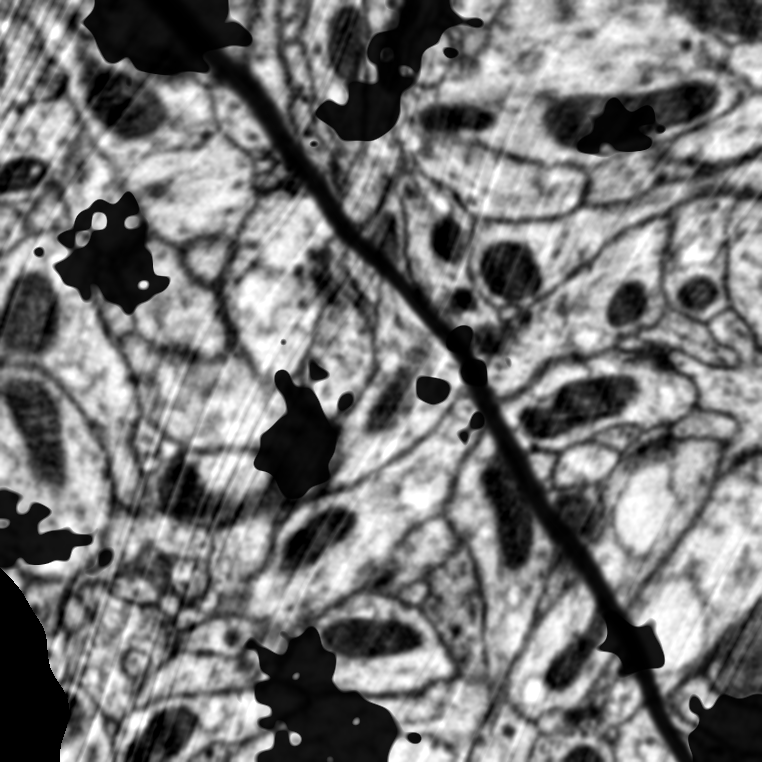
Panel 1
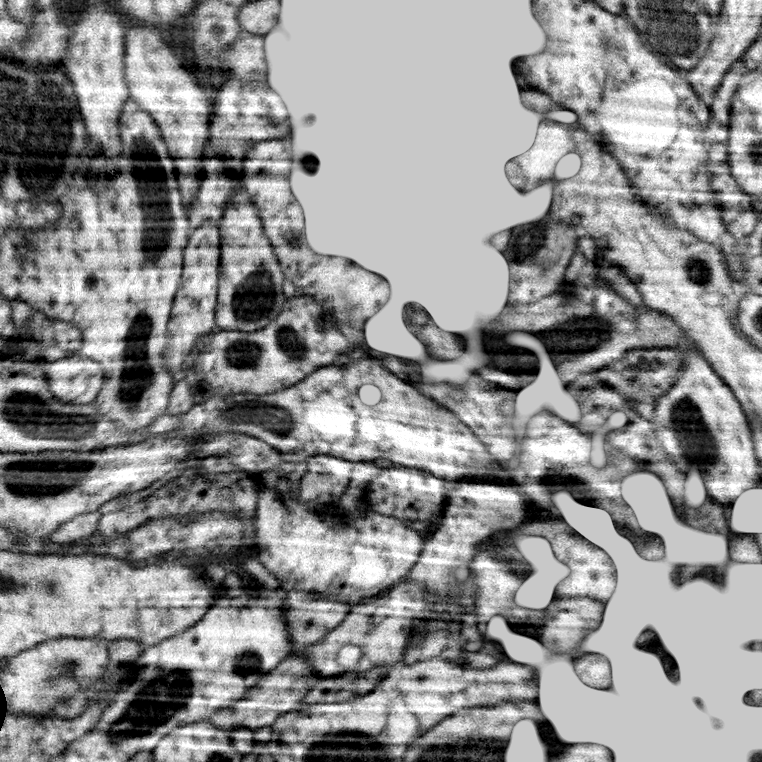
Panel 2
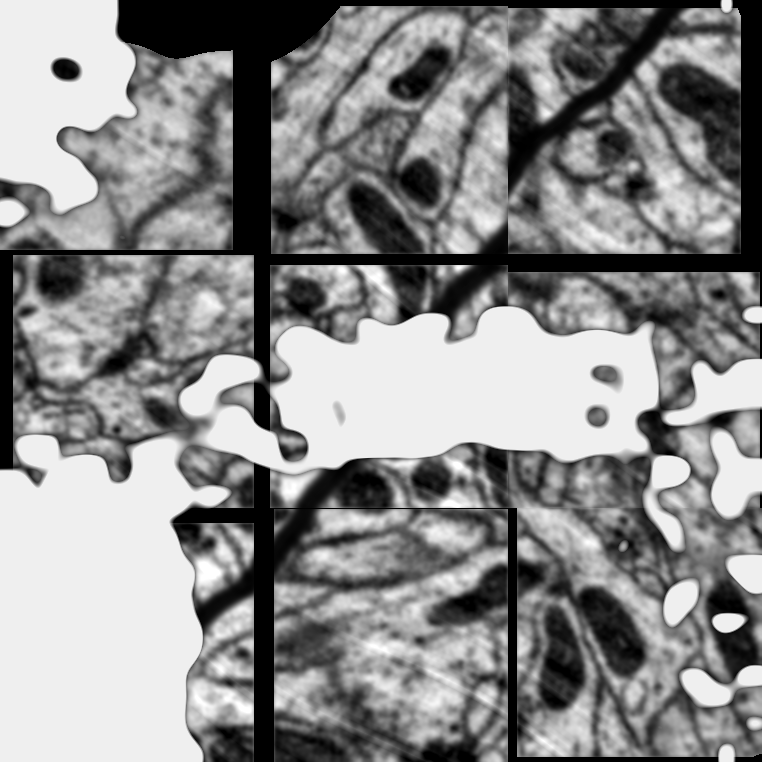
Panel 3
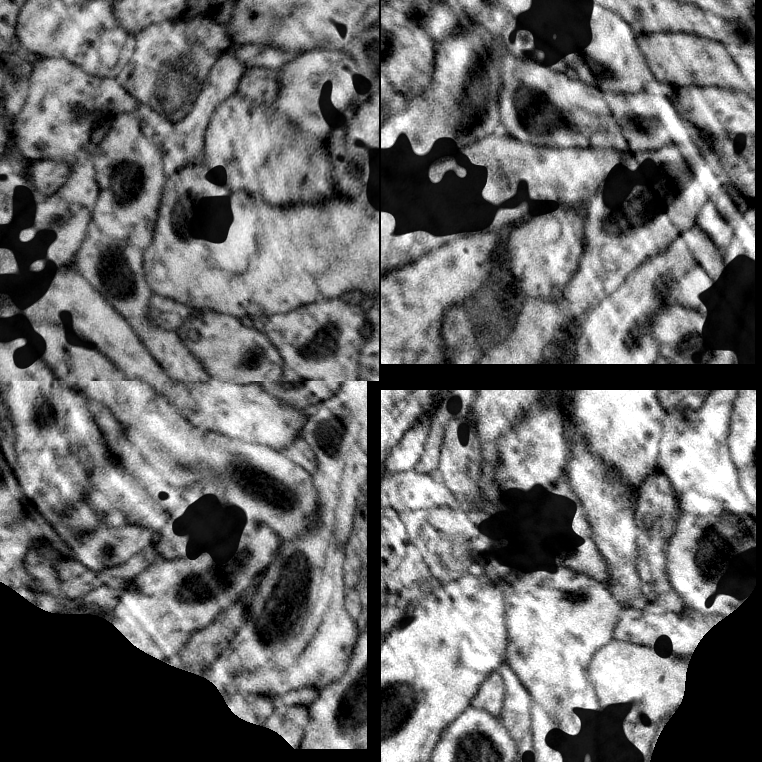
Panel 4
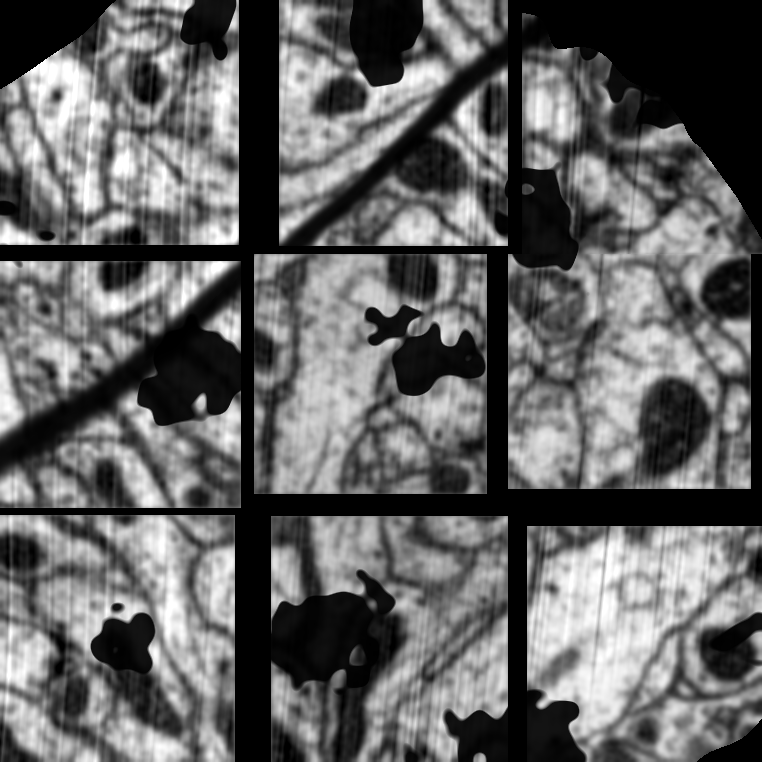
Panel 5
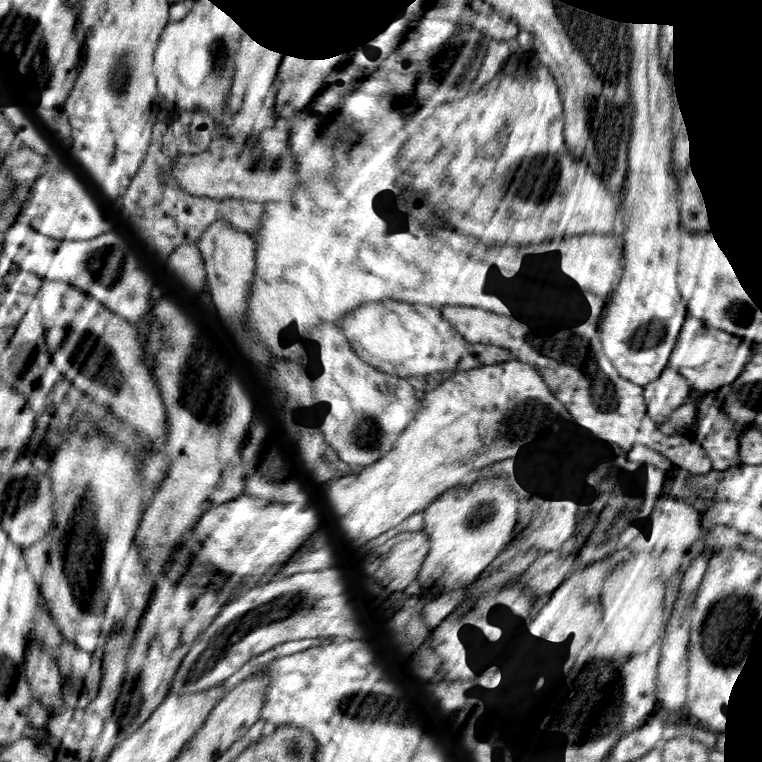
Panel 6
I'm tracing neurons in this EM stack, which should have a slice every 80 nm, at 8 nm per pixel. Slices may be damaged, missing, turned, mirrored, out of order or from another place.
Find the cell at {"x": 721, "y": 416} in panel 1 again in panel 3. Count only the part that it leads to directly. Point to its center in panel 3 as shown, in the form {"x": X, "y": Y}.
{"x": 143, "y": 370}

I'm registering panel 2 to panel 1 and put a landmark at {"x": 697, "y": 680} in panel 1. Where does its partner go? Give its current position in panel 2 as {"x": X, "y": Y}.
{"x": 687, "y": 86}

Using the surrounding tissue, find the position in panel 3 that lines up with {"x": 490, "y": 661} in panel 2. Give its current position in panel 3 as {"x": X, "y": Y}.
{"x": 633, "y": 160}

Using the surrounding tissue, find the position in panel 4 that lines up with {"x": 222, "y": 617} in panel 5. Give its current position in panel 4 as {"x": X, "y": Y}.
{"x": 570, "y": 240}

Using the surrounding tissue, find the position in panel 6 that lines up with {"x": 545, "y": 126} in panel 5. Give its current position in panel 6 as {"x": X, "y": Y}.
{"x": 691, "y": 364}

